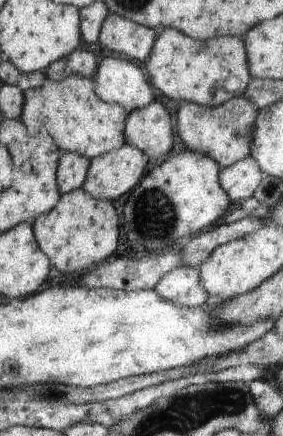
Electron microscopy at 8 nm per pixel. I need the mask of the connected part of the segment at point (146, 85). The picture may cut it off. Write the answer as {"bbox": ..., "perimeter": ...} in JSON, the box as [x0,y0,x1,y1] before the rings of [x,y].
{"bbox":[91,56,154,113],"perimeter":[[[118,56],[105,57],[98,64],[96,72],[91,76],[96,83],[96,93],[107,103],[118,103],[125,107],[128,113],[133,110],[144,108],[154,100],[152,83],[148,82],[146,74],[134,64]]]}

